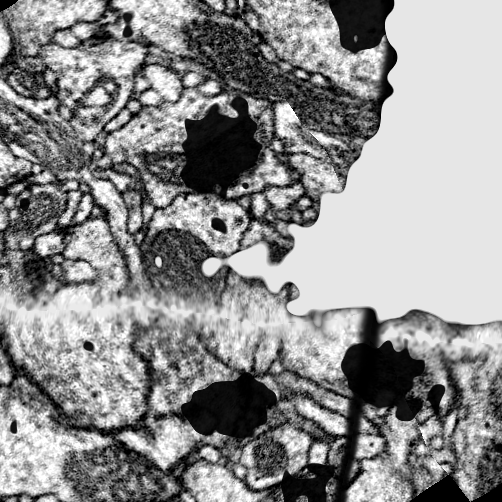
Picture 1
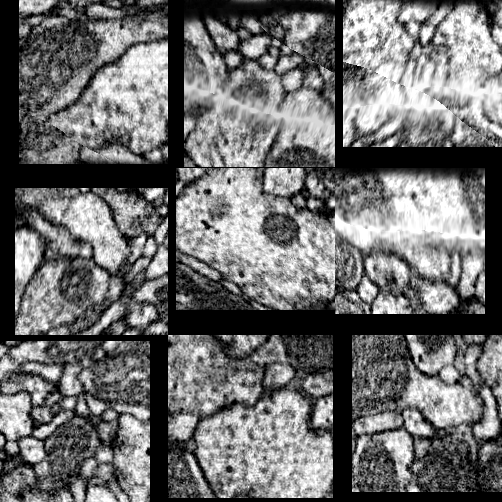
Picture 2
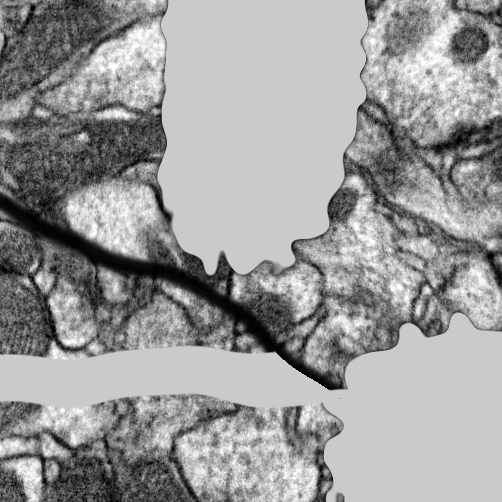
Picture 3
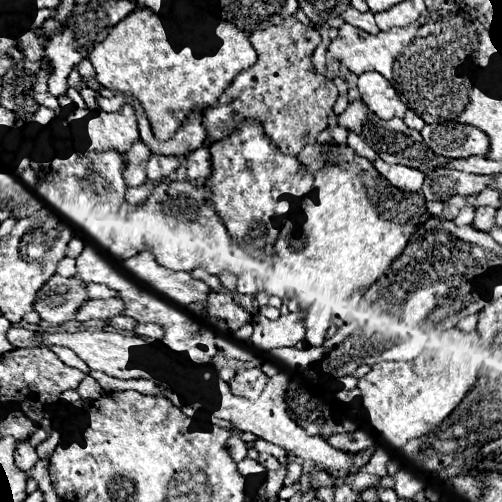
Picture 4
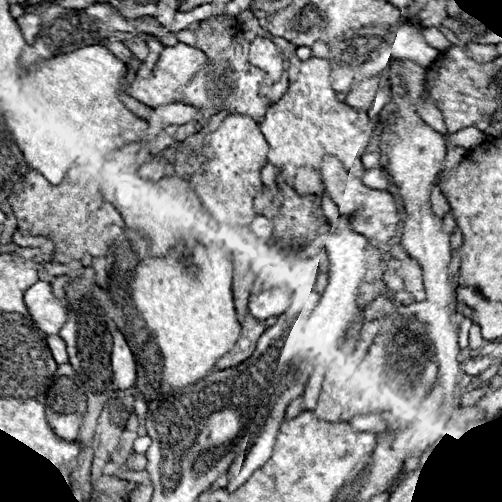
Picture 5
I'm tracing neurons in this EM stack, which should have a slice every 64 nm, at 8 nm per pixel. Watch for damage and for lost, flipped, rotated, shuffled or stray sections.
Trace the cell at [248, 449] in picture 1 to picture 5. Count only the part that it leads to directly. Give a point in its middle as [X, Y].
[47, 312]

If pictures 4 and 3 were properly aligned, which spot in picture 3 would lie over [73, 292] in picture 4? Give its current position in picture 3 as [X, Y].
[426, 268]

